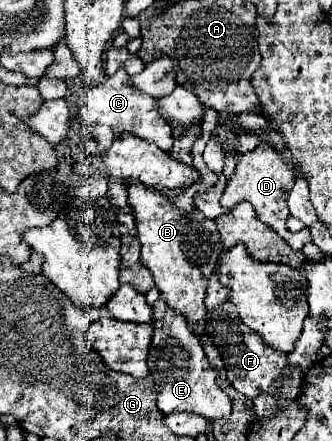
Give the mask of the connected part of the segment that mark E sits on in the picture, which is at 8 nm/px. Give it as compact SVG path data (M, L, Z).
M166 311L162 319L154 321L154 335L148 351L150 375L158 387L158 409L168 415L172 411L190 411L206 419L228 417L232 413L230 397L216 385L218 373L210 367L200 339L190 331L184 315Z

